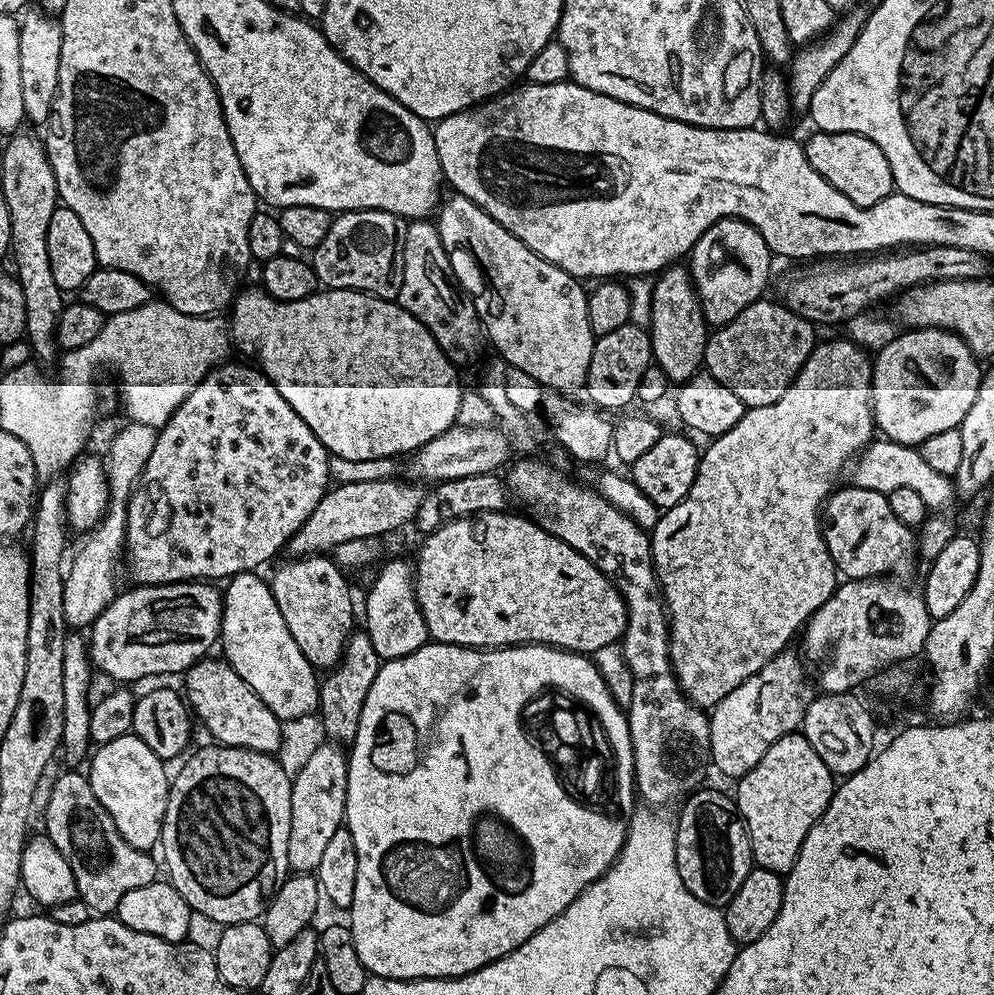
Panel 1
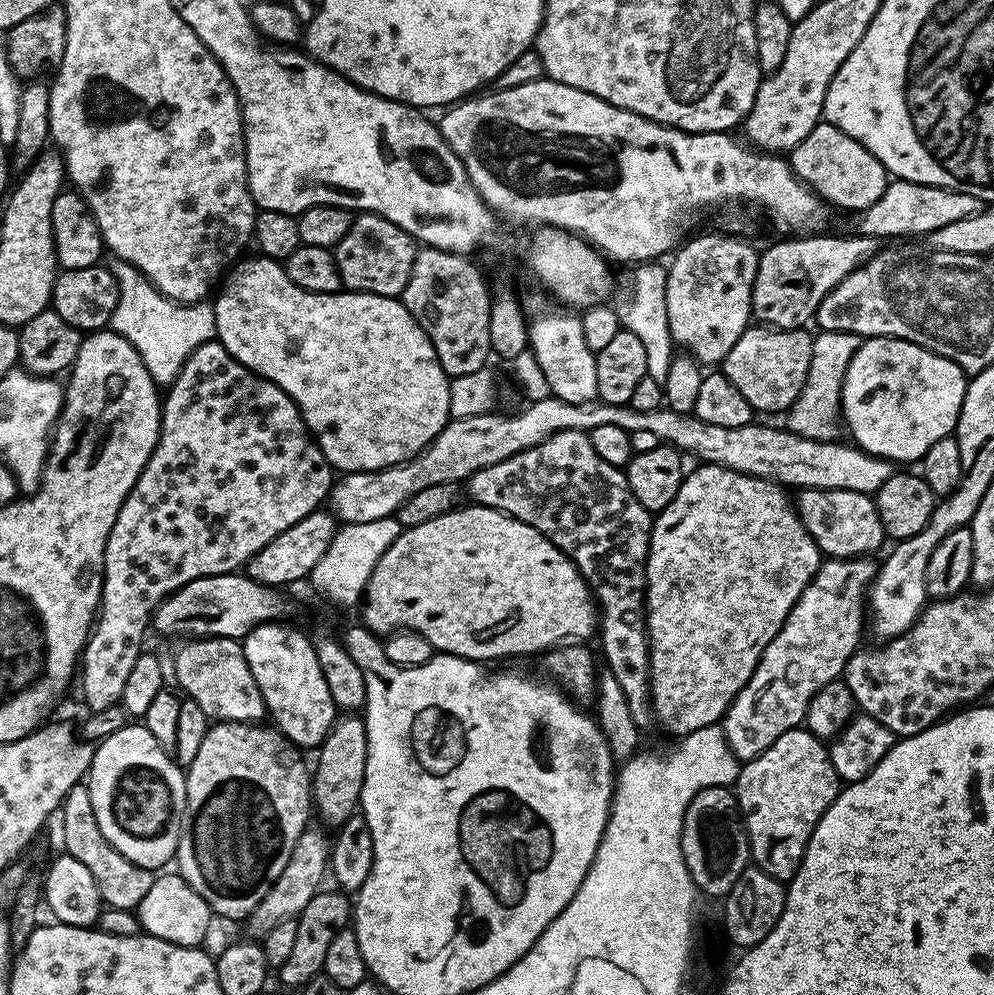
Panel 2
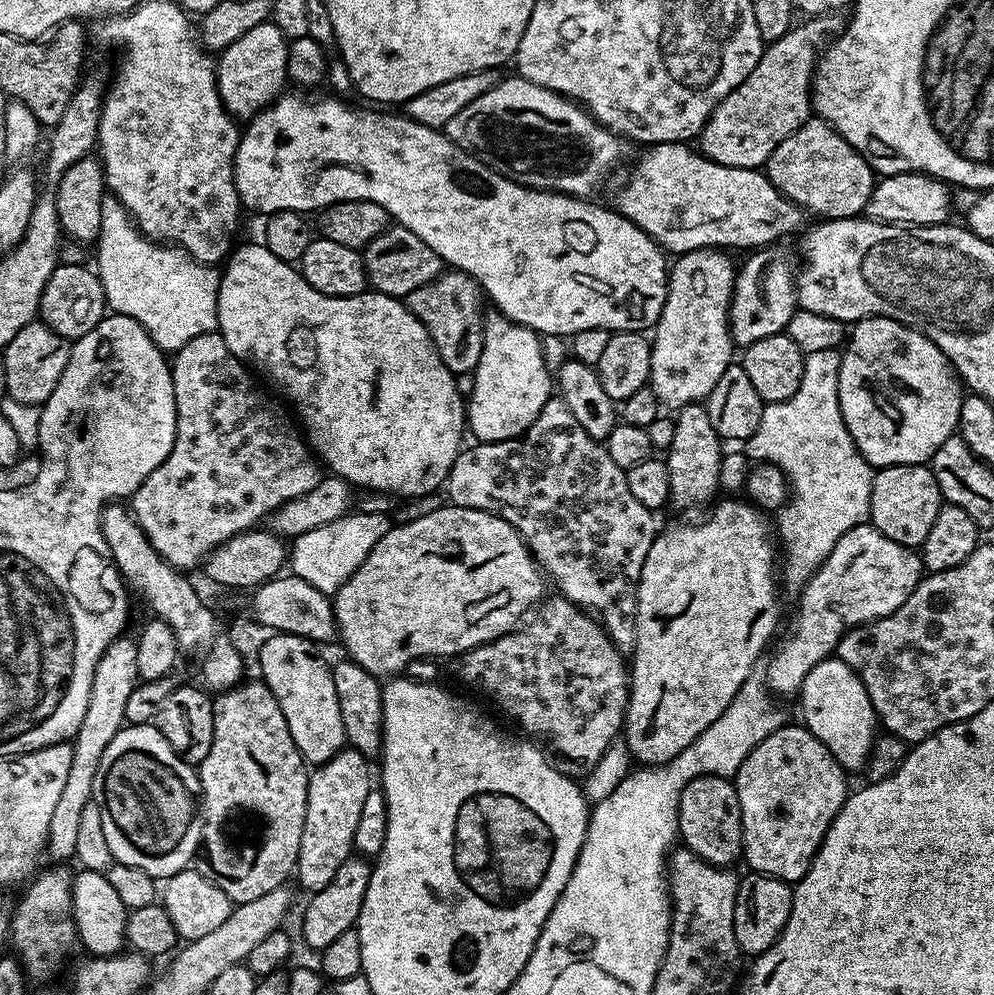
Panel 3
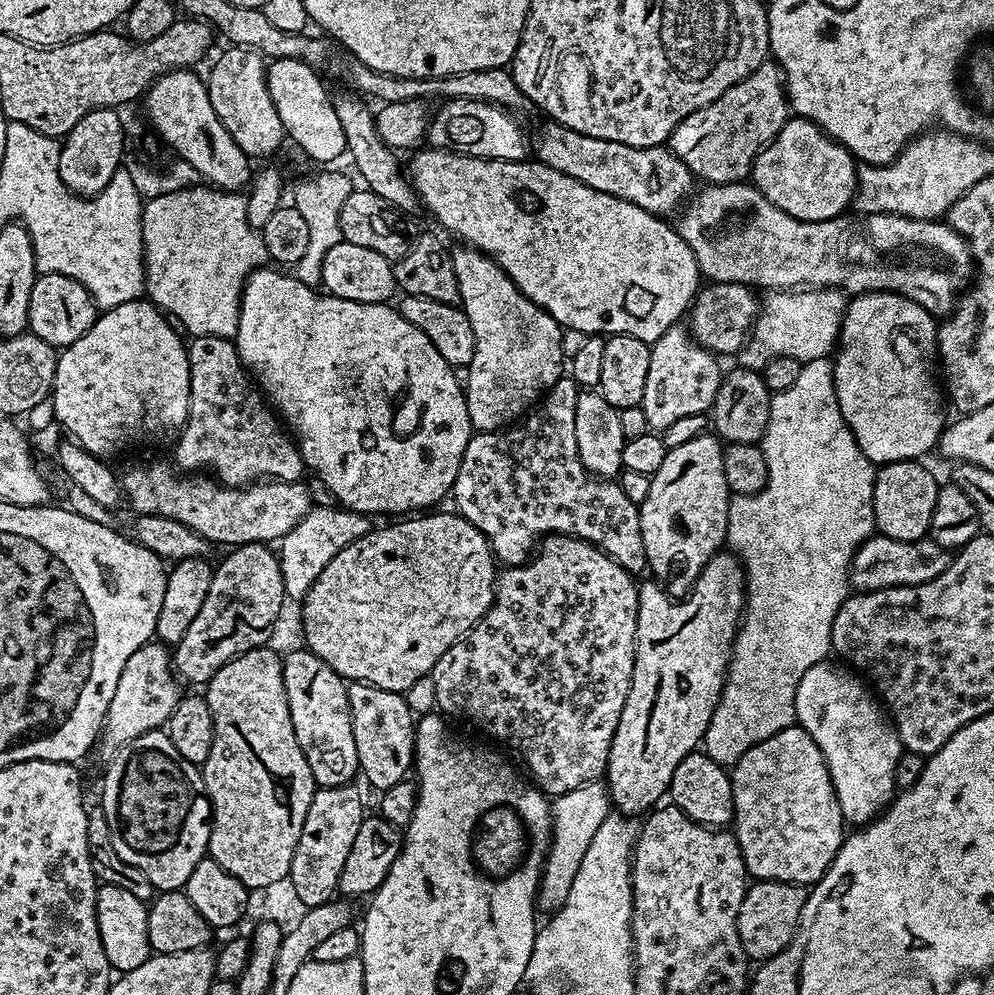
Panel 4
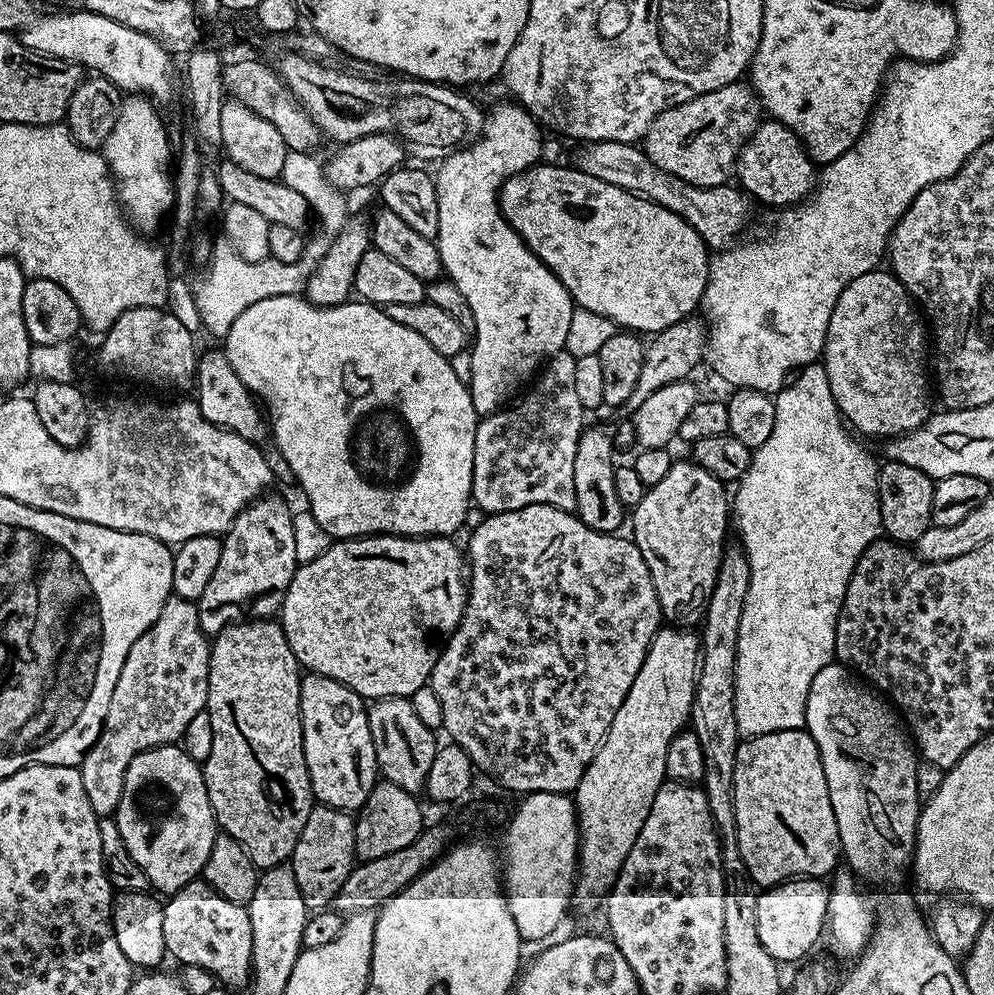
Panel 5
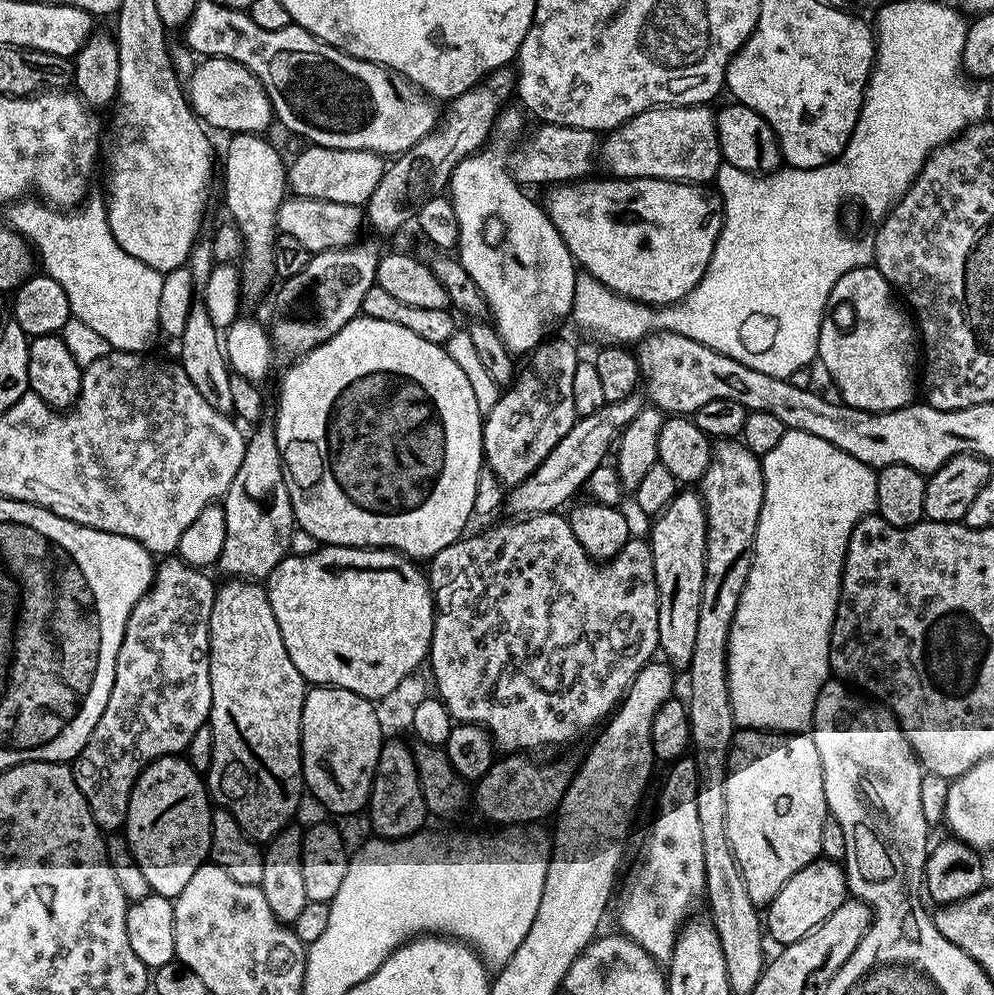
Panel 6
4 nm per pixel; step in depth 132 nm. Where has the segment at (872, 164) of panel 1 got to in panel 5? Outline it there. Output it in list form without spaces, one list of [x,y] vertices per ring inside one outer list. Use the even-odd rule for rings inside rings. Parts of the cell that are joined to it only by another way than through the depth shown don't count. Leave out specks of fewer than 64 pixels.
[[[765,119],[752,131],[752,136],[744,143],[740,156],[736,160],[735,179],[739,187],[753,201],[773,204],[776,210],[808,199],[818,184],[818,168],[808,149],[799,138],[782,123],[781,120]]]

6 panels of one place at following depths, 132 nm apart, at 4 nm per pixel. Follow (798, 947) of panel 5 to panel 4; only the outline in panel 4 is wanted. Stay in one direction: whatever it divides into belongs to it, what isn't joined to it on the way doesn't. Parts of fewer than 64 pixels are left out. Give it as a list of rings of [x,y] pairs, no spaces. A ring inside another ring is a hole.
[[[761,880],[753,883],[742,898],[742,906],[738,910],[738,934],[744,947],[744,953],[748,955],[749,961],[763,962],[774,958],[790,941],[795,940],[796,930],[800,926],[800,916],[804,913],[804,902],[806,892],[799,884],[783,884],[777,880]]]

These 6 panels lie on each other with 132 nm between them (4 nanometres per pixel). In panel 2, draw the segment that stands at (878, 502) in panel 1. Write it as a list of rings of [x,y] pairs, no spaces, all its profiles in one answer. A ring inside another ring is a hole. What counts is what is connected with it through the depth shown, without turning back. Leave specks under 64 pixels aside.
[[[801,488],[795,493],[794,507],[796,515],[799,516],[802,526],[806,526],[806,530],[810,534],[810,538],[814,538],[814,542],[819,546],[821,553],[825,557],[833,560],[846,560],[849,558],[859,557],[861,554],[872,554],[872,551],[879,546],[880,543],[885,543],[884,527],[882,526],[882,518],[878,518],[878,510],[876,509],[875,499],[867,492],[855,492],[854,490],[822,490],[821,488]]]

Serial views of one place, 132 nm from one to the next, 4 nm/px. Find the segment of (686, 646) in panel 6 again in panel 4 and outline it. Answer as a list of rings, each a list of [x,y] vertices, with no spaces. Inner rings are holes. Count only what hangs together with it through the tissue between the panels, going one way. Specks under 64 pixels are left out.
[[[705,434],[668,449],[662,466],[652,475],[650,494],[639,504],[642,544],[648,568],[665,592],[683,598],[712,557],[728,539],[730,493],[724,469],[725,445],[715,435]]]

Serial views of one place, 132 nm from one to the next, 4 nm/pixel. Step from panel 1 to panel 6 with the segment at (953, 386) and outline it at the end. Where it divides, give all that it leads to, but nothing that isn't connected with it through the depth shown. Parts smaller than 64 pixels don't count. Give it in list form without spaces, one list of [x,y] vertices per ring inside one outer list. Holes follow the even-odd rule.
[[[875,266],[855,268],[834,282],[820,327],[818,360],[836,383],[839,399],[855,408],[889,412],[917,399],[918,365],[922,360],[918,329],[892,285]]]

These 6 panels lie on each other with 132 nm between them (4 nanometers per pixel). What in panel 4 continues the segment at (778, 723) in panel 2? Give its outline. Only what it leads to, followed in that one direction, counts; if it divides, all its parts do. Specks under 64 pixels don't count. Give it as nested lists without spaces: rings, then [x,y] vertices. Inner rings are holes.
[[[874,534],[856,549],[856,554],[852,557],[850,584],[856,592],[925,584],[938,578],[938,574],[942,574],[942,570],[946,570],[952,564],[952,558],[953,553],[949,549],[938,546],[938,542],[931,538],[902,542]]]

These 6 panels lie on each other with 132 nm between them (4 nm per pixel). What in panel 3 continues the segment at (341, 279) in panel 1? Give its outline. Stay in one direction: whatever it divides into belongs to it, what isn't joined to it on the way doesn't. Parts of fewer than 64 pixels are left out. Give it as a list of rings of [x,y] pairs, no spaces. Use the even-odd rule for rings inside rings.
[[[389,226],[378,238],[371,240],[362,250],[368,283],[373,289],[387,296],[407,298],[411,292],[418,290],[418,286],[426,286],[431,280],[436,280],[441,272],[445,271],[444,259],[418,234],[399,226]]]

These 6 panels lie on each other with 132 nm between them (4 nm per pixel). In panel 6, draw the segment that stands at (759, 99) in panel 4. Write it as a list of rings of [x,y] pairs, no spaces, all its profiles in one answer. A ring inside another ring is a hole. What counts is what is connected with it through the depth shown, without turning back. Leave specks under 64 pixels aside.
[[[703,104],[691,106],[665,106],[648,108],[637,116],[625,120],[621,128],[614,128],[603,137],[598,153],[598,164],[605,168],[609,177],[617,180],[637,180],[654,178],[655,180],[676,180],[679,184],[707,185],[715,181],[716,171],[720,169],[720,139],[716,129],[716,112]]]

